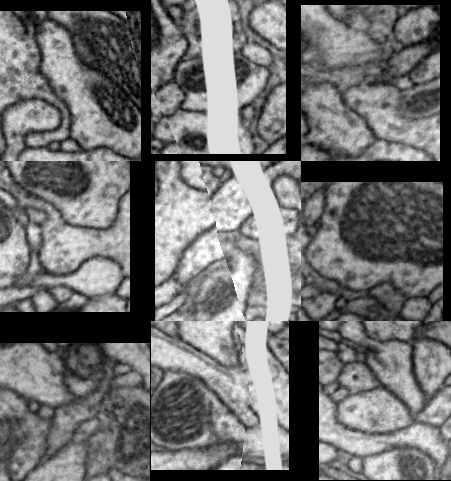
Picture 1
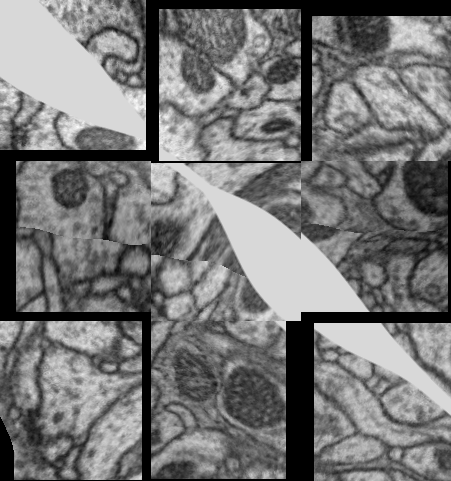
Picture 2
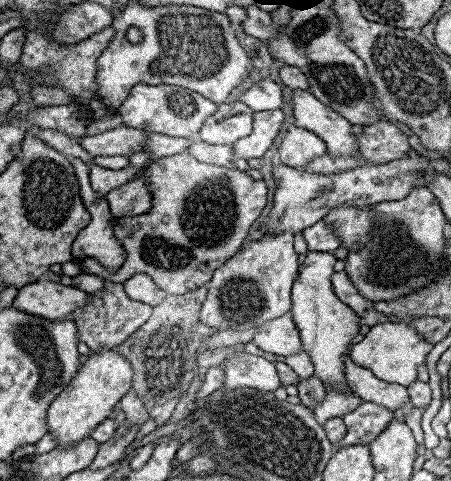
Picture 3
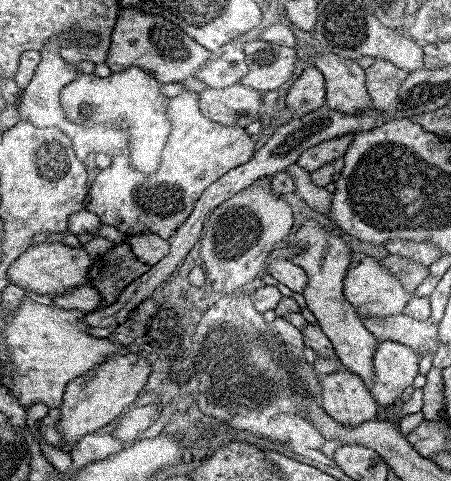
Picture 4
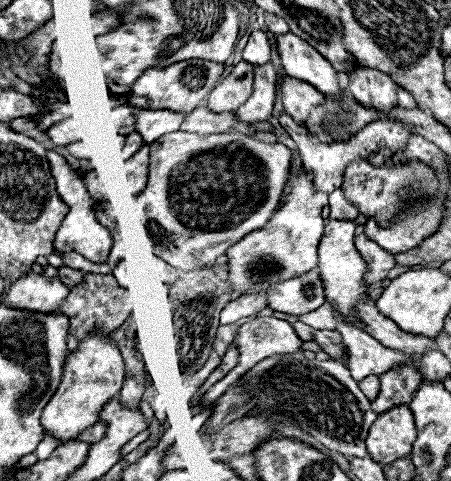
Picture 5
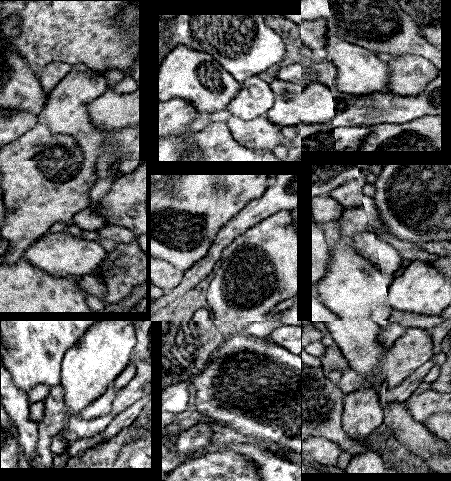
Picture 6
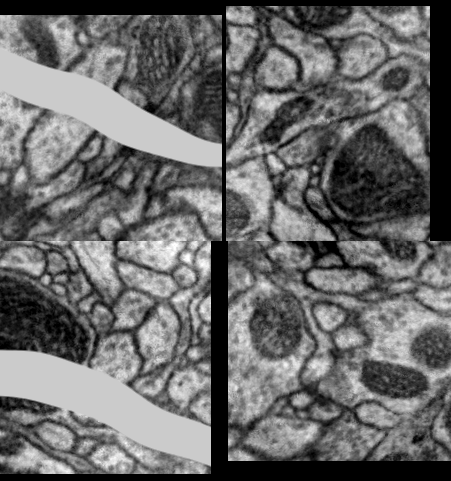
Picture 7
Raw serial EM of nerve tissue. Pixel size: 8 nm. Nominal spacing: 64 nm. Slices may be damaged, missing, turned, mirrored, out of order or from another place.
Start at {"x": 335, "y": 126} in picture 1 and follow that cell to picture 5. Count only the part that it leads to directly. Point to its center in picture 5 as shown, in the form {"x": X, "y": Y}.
{"x": 295, "y": 56}

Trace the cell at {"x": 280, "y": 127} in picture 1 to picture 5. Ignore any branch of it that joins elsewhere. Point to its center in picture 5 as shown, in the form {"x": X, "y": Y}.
{"x": 295, "y": 95}

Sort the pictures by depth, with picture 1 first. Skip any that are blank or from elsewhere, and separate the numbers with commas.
1, 2, 4, 6, 7, 3, 5

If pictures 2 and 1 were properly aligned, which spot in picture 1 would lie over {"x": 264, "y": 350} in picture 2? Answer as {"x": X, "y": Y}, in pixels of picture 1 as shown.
{"x": 210, "y": 355}

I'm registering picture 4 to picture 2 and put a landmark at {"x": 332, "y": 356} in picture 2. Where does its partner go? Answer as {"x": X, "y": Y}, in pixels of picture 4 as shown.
{"x": 270, "y": 316}

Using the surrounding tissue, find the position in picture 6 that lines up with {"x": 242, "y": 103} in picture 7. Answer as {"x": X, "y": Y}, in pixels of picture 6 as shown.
{"x": 289, "y": 152}

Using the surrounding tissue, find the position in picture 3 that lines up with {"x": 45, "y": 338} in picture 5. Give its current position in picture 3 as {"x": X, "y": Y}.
{"x": 52, "y": 337}

